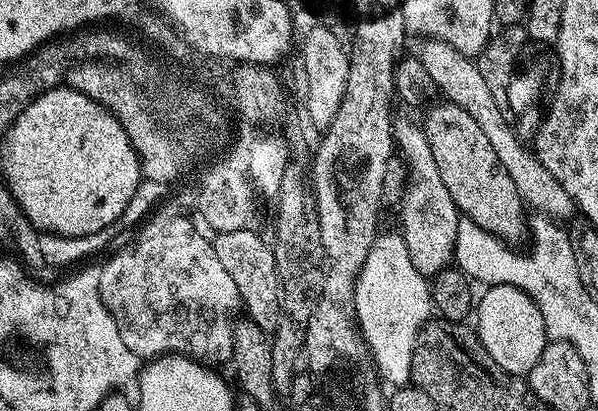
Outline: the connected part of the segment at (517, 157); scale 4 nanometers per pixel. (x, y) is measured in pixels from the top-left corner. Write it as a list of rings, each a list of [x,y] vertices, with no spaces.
[[[426,38],[419,52],[419,58],[427,77],[431,77],[434,88],[442,91],[444,98],[450,103],[459,105],[467,113],[471,113],[475,125],[483,129],[487,141],[491,141],[491,149],[495,149],[495,157],[501,162],[501,167],[507,169],[511,181],[515,181],[515,189],[519,189],[521,198],[534,212],[550,215],[552,219],[566,221],[575,215],[573,198],[547,173],[547,169],[532,150],[529,151],[517,140],[517,135],[505,124],[506,112],[502,104],[495,101],[491,89],[487,89],[487,81],[483,81],[480,66],[470,56],[459,53],[457,49],[441,39]]]

